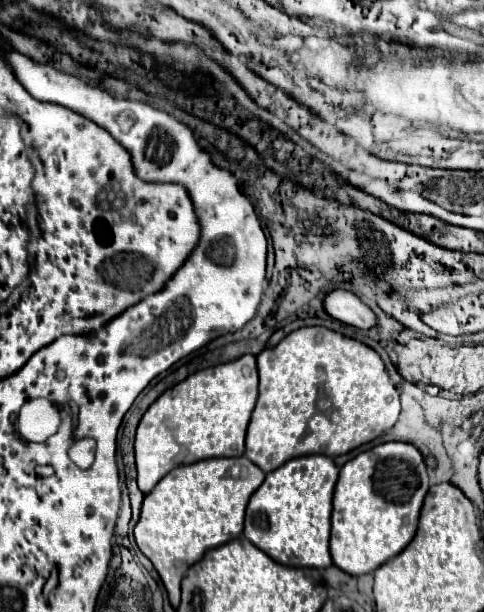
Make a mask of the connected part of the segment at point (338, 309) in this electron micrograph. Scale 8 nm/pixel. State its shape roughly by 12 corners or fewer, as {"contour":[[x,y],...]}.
{"contour":[[327,294],[325,310],[335,320],[363,330],[375,314],[355,294]]}

